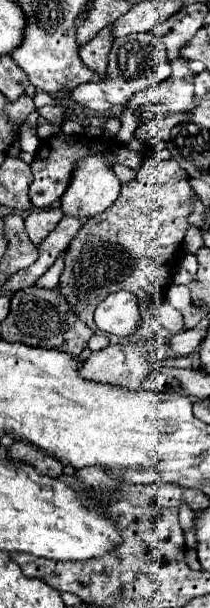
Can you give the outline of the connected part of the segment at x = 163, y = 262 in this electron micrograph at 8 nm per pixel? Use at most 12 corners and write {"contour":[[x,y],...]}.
{"contour":[[149,155],[117,201],[67,247],[61,295],[93,311],[137,297],[141,327],[179,249],[193,189],[175,159]]}

